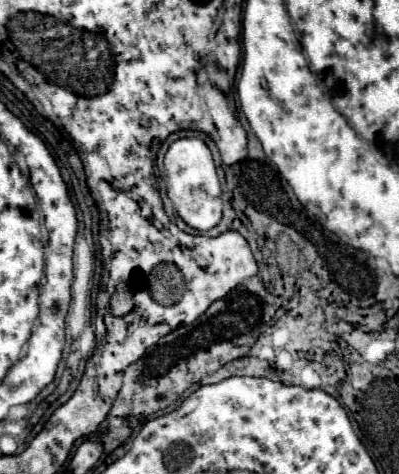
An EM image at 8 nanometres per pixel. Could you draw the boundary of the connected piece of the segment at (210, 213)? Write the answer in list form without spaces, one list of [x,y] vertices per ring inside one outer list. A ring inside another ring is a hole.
[[[183,137],[169,145],[165,155],[165,171],[167,171],[167,195],[173,201],[179,217],[197,231],[213,229],[221,221],[221,183],[217,179],[215,163],[209,147],[195,137]]]

